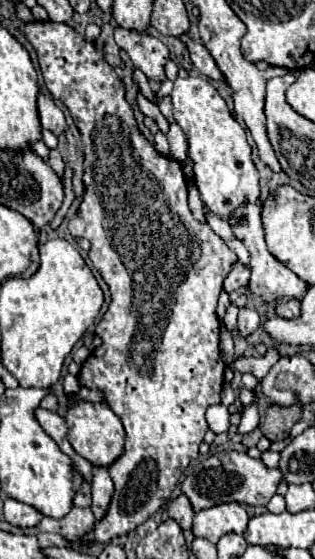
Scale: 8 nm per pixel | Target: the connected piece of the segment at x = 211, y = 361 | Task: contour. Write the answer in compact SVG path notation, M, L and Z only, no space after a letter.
M31 21L21 23L19 31L37 53L47 91L69 109L81 133L85 151L85 193L83 203L69 221L69 231L73 237L89 239L89 259L111 291L111 305L95 327L103 345L83 361L77 377L83 387L103 393L103 403L113 409L127 433L125 453L109 467L109 475L115 483L109 511L85 537L89 543L107 543L145 523L171 497L183 469L199 455L199 445L207 431L205 411L209 405L221 403L221 389L225 383L215 307L219 291L223 289L223 279L237 255L207 223L193 219L187 205L187 183L181 165L157 153L139 133L133 109L125 101L121 79L105 63L105 57L95 45L65 23Z

